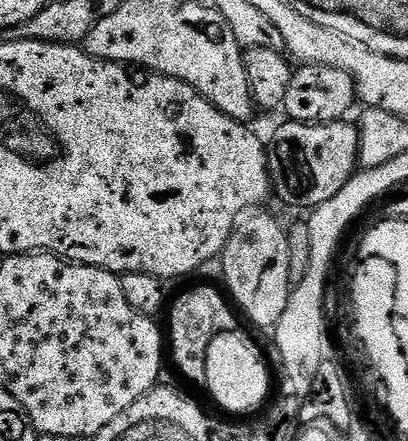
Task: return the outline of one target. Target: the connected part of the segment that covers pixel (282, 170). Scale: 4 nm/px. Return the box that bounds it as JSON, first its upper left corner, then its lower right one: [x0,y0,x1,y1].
[267,120,359,212]

